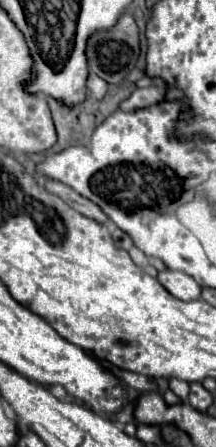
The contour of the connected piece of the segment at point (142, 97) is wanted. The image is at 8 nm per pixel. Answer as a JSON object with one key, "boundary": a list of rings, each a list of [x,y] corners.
{"boundary":[[[147,87],[147,89],[135,89],[133,95],[121,103],[121,109],[123,111],[137,111],[137,109],[143,109],[143,107],[149,107],[149,105],[155,105],[159,101],[165,99],[165,93],[157,87]]]}

